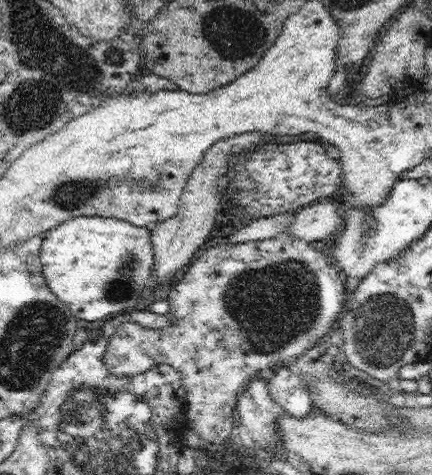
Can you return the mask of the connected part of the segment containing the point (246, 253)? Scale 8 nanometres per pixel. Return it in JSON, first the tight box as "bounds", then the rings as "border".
{"bounds":[101,234,350,449],"border":[[[285,234],[276,236],[275,238],[265,238],[257,241],[250,241],[250,243],[237,243],[237,245],[221,245],[221,247],[205,248],[201,255],[196,255],[192,260],[191,266],[184,274],[181,281],[173,283],[169,286],[168,302],[170,309],[168,314],[176,321],[171,326],[155,330],[152,328],[144,328],[138,323],[130,322],[128,319],[116,328],[116,331],[108,340],[105,354],[101,357],[101,362],[105,365],[109,373],[120,377],[122,379],[130,376],[143,373],[148,369],[160,364],[169,365],[174,367],[179,374],[181,374],[181,387],[186,393],[187,407],[188,407],[188,424],[195,432],[207,441],[209,446],[213,449],[221,448],[227,439],[235,436],[235,426],[233,421],[233,409],[237,407],[238,397],[244,393],[247,386],[257,377],[259,371],[265,368],[278,368],[280,365],[294,366],[295,362],[301,358],[301,355],[312,349],[317,341],[322,341],[323,337],[327,338],[327,332],[336,326],[336,320],[339,313],[346,308],[350,295],[348,295],[345,283],[346,275],[343,275],[341,268],[337,267],[336,263],[332,261],[331,254],[325,249],[313,247],[310,241],[297,239],[293,234]]]}

